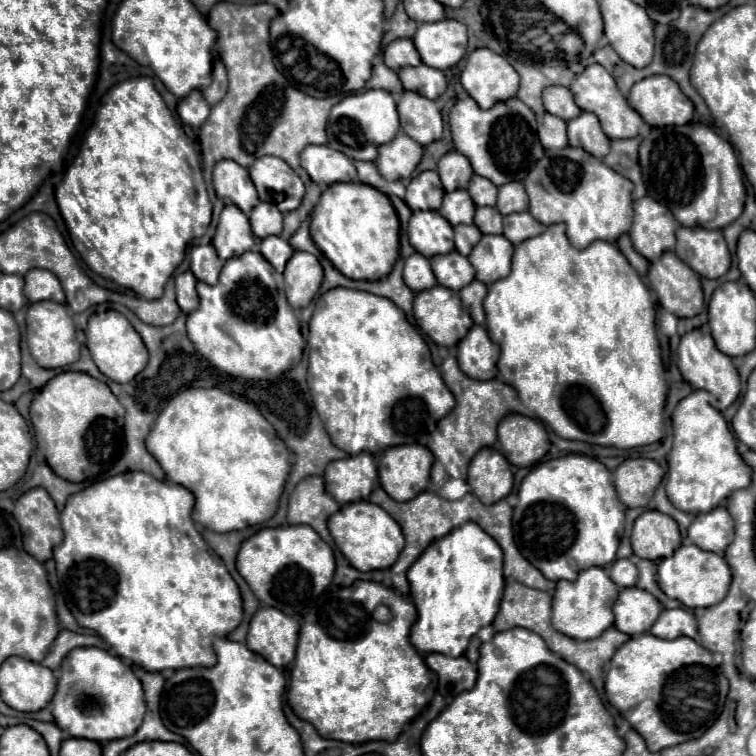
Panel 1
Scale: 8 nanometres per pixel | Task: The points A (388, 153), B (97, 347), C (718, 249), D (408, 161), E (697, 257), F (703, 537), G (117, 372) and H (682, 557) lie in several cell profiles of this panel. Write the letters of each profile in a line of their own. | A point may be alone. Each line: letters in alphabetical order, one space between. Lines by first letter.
A D
B G
C E
F
H

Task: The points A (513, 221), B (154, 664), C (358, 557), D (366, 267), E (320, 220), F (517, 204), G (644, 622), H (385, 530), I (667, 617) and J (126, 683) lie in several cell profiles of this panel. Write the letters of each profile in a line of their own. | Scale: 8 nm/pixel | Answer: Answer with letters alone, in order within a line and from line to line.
A
B
C H
D E
F
G
I
J

